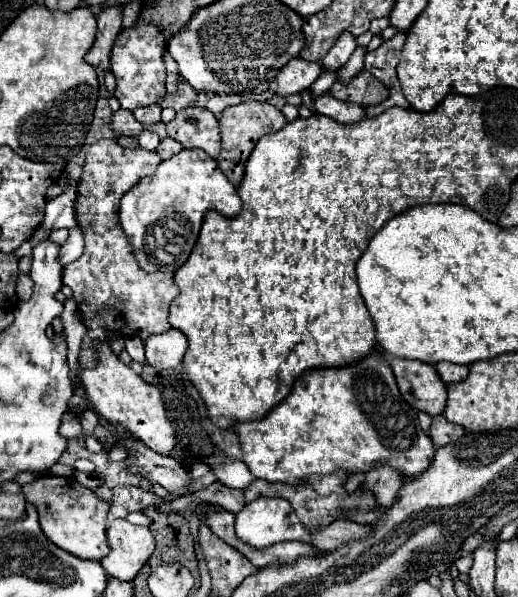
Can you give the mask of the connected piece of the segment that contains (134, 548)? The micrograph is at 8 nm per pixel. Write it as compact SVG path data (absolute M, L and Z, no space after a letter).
M114 520L106 530L110 552L100 560L108 576L132 580L154 552L154 536L146 526Z

